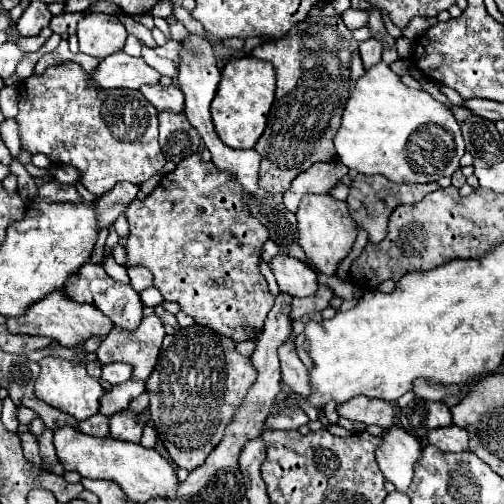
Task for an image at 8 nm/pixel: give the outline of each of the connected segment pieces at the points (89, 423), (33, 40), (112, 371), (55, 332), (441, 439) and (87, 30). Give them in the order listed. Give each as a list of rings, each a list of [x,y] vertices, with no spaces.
[[[98,413],[85,421],[79,422],[77,429],[87,435],[106,437],[110,434],[109,418]]]
[[[44,28],[38,36],[35,37],[19,37],[17,43],[24,52],[32,53],[40,49],[44,43],[51,37],[51,29]]]
[[[109,363],[109,365],[103,365],[101,369],[103,369],[101,379],[111,385],[119,385],[119,383],[131,379],[131,371],[133,371],[133,367],[127,363]]]
[[[57,291],[57,293],[51,293],[49,297],[37,301],[33,305],[33,309],[27,309],[27,313],[23,317],[9,319],[7,329],[9,329],[9,333],[19,333],[19,335],[45,335],[45,337],[55,339],[59,345],[71,349],[71,347],[87,341],[89,337],[105,339],[109,335],[109,331],[113,329],[113,323],[109,321],[109,317],[105,317],[93,305],[77,303],[77,301],[69,299],[63,291]]]
[[[457,425],[433,429],[427,433],[427,443],[435,445],[443,451],[467,451],[469,449],[469,433]]]
[[[87,13],[77,27],[81,53],[87,53],[101,61],[101,57],[109,57],[123,49],[127,31],[115,15],[105,13]]]

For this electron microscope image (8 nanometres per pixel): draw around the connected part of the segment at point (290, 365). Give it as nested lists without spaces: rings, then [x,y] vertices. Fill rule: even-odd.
[[[293,325],[293,339],[285,341],[279,347],[279,359],[281,359],[281,375],[283,375],[283,383],[295,391],[301,393],[301,397],[305,397],[305,393],[309,393],[309,371],[307,367],[301,363],[299,355],[295,353],[295,337],[305,329],[305,325]]]

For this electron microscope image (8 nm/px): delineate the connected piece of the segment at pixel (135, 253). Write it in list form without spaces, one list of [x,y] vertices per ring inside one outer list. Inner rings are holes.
[[[195,153],[183,159],[175,171],[161,177],[159,185],[147,195],[147,199],[131,201],[125,215],[131,229],[125,243],[125,267],[143,265],[151,269],[155,275],[155,287],[165,301],[179,303],[181,311],[191,315],[197,323],[207,325],[233,341],[247,341],[263,327],[275,301],[267,281],[259,273],[261,247],[269,239],[269,231],[249,213],[249,209],[245,209],[245,203],[241,201],[241,185],[237,185],[229,173],[221,173],[213,163],[203,163],[201,155]]]

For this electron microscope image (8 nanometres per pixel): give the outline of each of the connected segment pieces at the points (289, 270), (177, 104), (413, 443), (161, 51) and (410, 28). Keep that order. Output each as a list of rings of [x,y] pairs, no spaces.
[[[275,255],[269,261],[271,271],[275,273],[277,285],[283,293],[291,297],[309,297],[315,295],[319,283],[317,273],[307,263],[289,257],[289,255]]]
[[[143,85],[141,93],[155,105],[157,111],[171,111],[183,113],[183,93],[179,87],[161,87],[161,85]]]
[[[389,427],[381,435],[375,457],[383,477],[389,479],[397,491],[403,491],[413,479],[413,465],[421,457],[421,445],[411,433],[405,433],[405,429]]]
[[[167,41],[163,47],[155,47],[155,53],[159,57],[167,57],[167,59],[179,63],[179,41]]]
[[[413,17],[413,21],[409,21],[409,25],[403,29],[403,37],[415,39],[415,37],[423,35],[427,29],[429,29],[429,23],[425,17]]]

